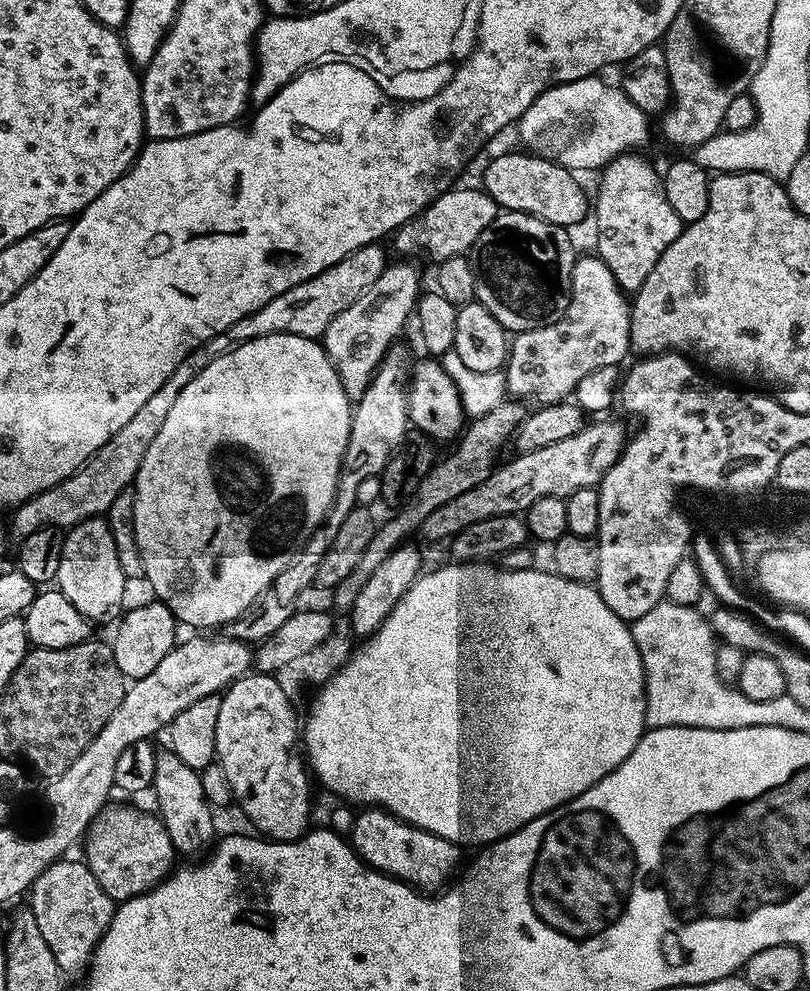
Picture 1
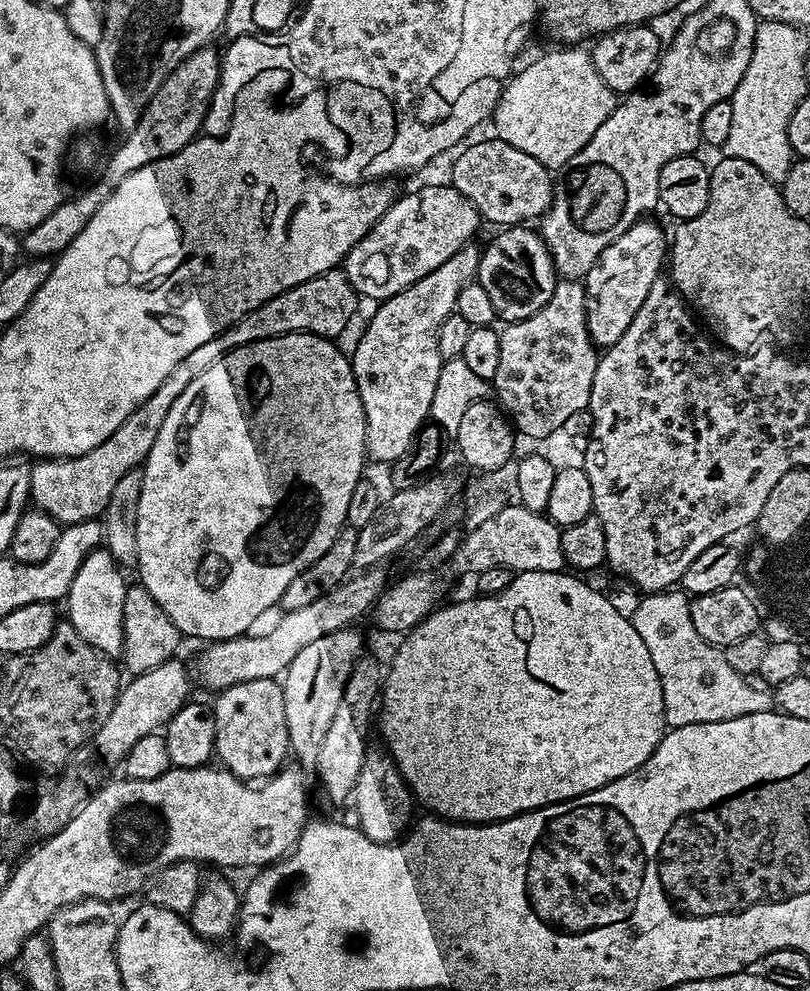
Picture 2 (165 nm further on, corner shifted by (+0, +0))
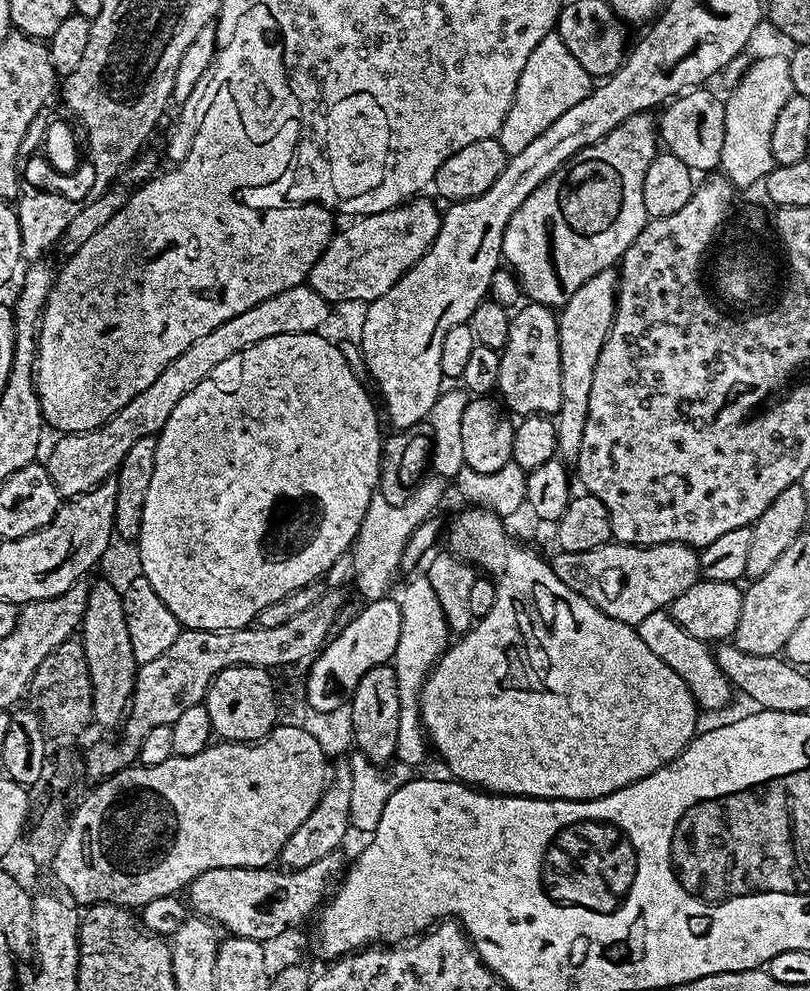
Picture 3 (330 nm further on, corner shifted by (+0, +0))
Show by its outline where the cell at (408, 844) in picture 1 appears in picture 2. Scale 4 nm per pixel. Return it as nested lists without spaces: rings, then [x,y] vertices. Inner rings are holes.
[[[368,751],[362,762],[362,770],[358,774],[358,782],[350,797],[351,807],[358,810],[359,829],[370,842],[379,844],[395,844],[409,831],[413,823],[412,804],[414,797],[412,789],[404,782],[404,776],[387,751]]]

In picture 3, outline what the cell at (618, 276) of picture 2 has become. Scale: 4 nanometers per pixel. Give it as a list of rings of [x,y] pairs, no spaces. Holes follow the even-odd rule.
[[[615,267],[594,274],[559,309],[560,357],[562,358],[562,402],[554,414],[556,422],[556,451],[559,459],[574,462],[582,446],[582,430],[586,430],[586,414],[590,410],[590,386],[594,383],[594,366],[598,354],[614,326],[618,301],[618,272]]]

